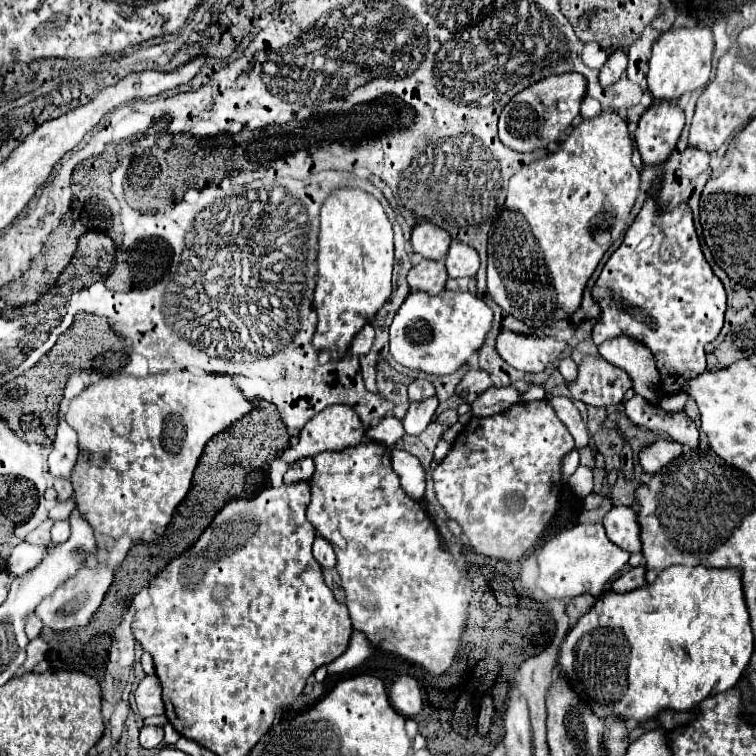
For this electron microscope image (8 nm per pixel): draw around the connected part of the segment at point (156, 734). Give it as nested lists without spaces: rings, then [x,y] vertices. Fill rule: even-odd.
[[[143,726],[139,732],[139,742],[143,748],[157,748],[163,742],[163,728]]]

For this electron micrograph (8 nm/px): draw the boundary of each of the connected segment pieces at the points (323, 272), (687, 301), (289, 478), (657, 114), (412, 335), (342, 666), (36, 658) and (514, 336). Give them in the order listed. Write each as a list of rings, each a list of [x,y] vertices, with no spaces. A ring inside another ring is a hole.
[[[335,188],[321,206],[321,232],[319,232],[319,254],[317,254],[317,288],[313,306],[319,316],[313,346],[317,350],[331,350],[331,358],[339,360],[347,354],[353,336],[369,324],[377,310],[385,304],[391,294],[391,270],[393,270],[393,230],[383,206],[373,194],[361,188]]]
[[[661,178],[653,182],[653,196],[645,200],[635,222],[625,232],[621,246],[605,262],[603,272],[599,274],[597,282],[591,288],[593,300],[601,306],[601,318],[599,322],[595,322],[591,336],[595,344],[601,344],[619,334],[625,334],[645,344],[655,356],[657,370],[661,374],[659,392],[661,396],[667,396],[681,392],[691,378],[705,372],[705,346],[713,342],[723,328],[727,296],[721,280],[713,274],[711,266],[707,264],[701,252],[701,244],[693,226],[691,208],[685,202],[681,202],[673,210],[661,208],[655,200],[659,190],[661,190]]]
[[[311,458],[297,460],[285,472],[285,482],[287,484],[295,484],[295,482],[301,482],[301,480],[309,480],[313,476],[313,472],[315,472],[315,466],[313,466],[313,460]]]
[[[653,102],[639,118],[635,142],[645,164],[661,164],[675,150],[685,114],[675,102]]]
[[[443,290],[441,294],[435,296],[427,292],[411,292],[391,322],[391,356],[399,364],[411,370],[421,370],[425,374],[437,374],[437,376],[453,374],[469,360],[473,352],[477,352],[483,346],[491,322],[493,322],[493,312],[477,294],[459,292],[459,290],[457,292]]]
[[[355,632],[355,634],[351,636],[349,648],[347,648],[337,660],[333,660],[333,662],[327,666],[327,670],[329,670],[329,674],[341,674],[341,672],[345,672],[345,670],[351,670],[351,668],[359,666],[365,658],[369,658],[371,652],[373,652],[373,648],[371,648],[371,644],[367,642],[367,638],[365,638],[363,634],[359,634],[359,632]]]
[[[35,638],[31,640],[31,644],[27,646],[27,660],[23,664],[23,670],[25,672],[31,672],[35,664],[39,664],[41,660],[45,660],[45,644],[41,644],[41,638]]]
[[[501,332],[497,336],[499,356],[513,368],[523,372],[543,372],[557,362],[565,350],[565,342],[557,338],[537,338],[517,332]]]

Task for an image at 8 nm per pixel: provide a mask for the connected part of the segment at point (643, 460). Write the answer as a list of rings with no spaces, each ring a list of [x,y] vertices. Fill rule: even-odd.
[[[659,440],[653,444],[647,444],[639,452],[639,464],[643,466],[645,472],[655,474],[661,470],[665,464],[669,464],[673,458],[681,454],[681,444],[673,440]]]

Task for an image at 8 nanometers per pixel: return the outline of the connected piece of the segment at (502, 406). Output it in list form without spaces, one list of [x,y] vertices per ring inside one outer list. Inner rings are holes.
[[[491,386],[471,402],[471,412],[475,416],[493,416],[499,414],[521,400],[521,394],[515,388],[495,388]]]

